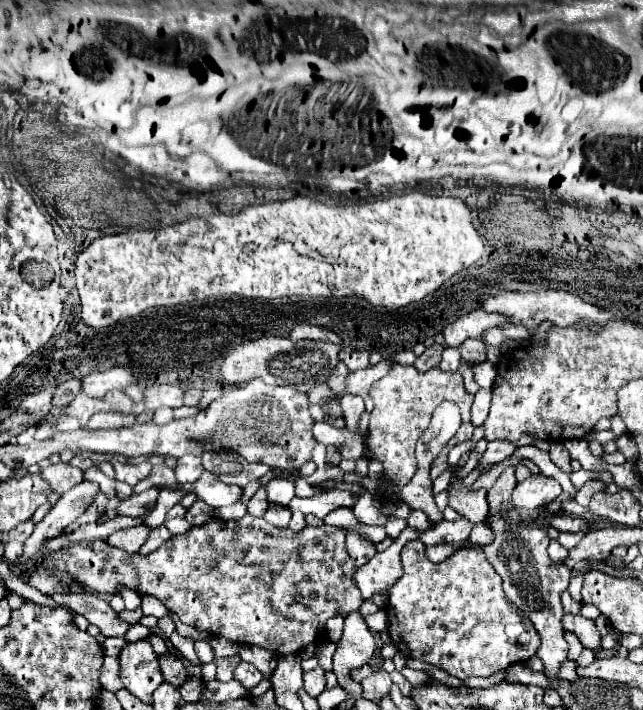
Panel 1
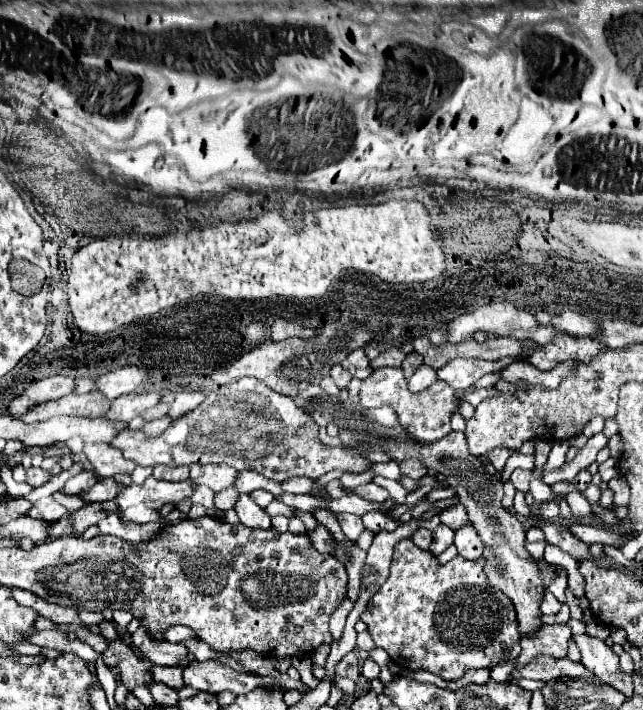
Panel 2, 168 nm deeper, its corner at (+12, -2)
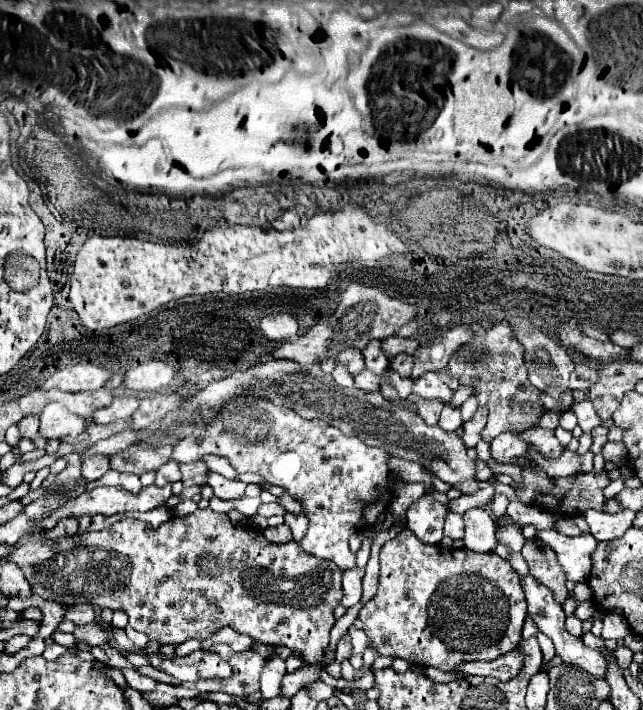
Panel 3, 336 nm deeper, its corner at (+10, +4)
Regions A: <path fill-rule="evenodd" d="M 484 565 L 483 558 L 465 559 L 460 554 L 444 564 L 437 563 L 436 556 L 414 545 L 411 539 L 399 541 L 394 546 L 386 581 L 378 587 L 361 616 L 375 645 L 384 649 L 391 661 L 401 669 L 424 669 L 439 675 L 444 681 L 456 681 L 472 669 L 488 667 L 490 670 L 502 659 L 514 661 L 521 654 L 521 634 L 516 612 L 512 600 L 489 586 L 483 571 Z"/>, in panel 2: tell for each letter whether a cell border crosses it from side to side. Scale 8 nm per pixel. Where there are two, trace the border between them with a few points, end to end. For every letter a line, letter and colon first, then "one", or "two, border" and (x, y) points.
A: one

